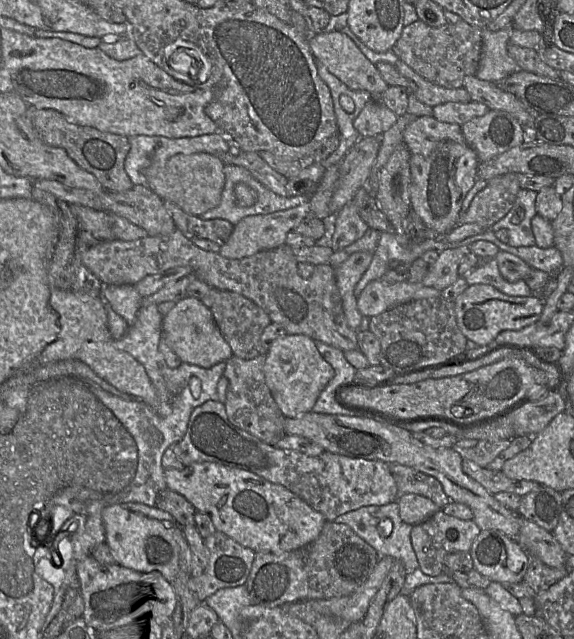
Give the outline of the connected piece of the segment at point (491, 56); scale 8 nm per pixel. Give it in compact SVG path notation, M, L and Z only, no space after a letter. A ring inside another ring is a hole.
M513 23L497 31L482 28L481 57L475 73L477 78L498 83L518 68L507 51L513 29Z

